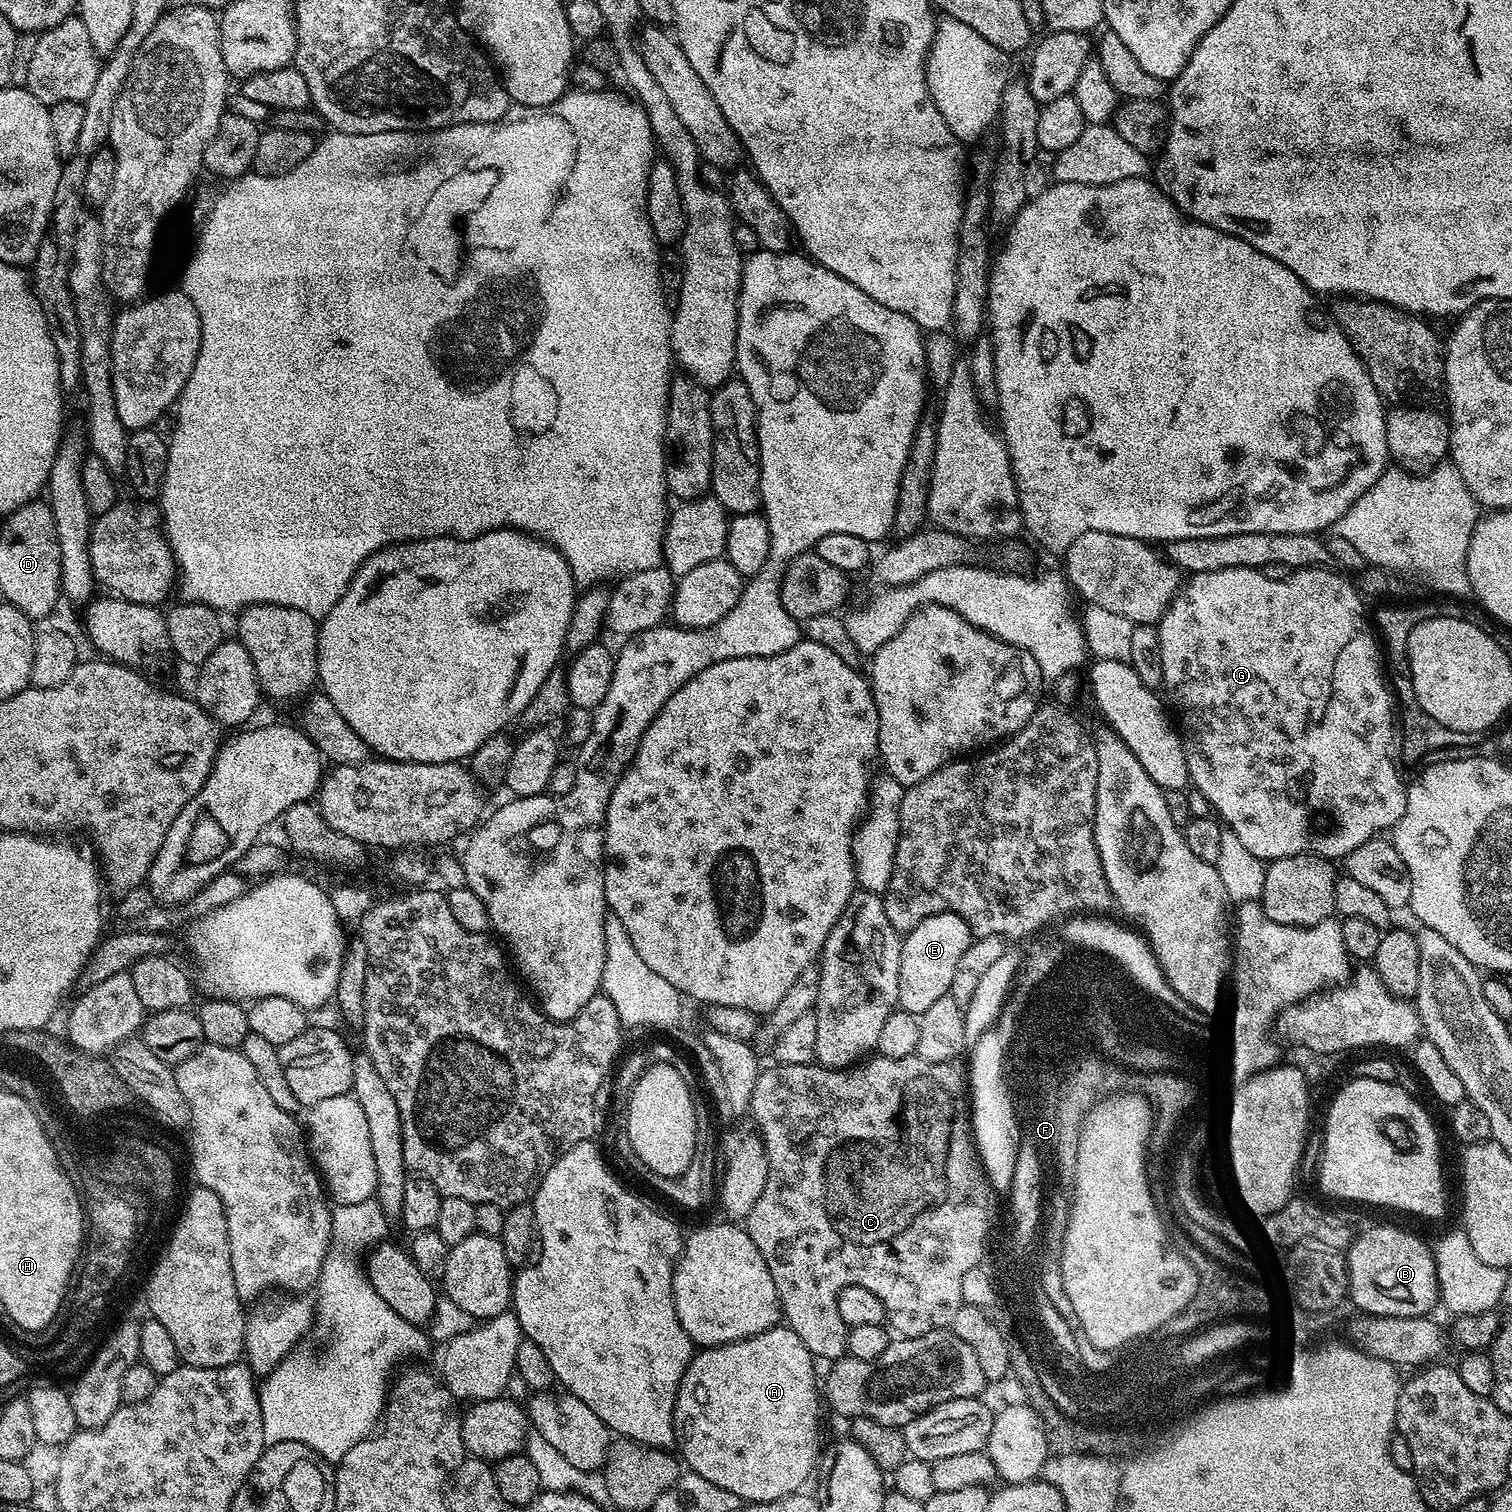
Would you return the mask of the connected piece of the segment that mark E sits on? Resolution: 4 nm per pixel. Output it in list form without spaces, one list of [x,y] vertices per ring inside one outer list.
[[[943,912],[918,922],[918,926],[914,926],[914,930],[903,937],[900,945],[897,1005],[903,1011],[918,1017],[922,1010],[927,1010],[933,1002],[938,1002],[938,998],[947,996],[950,982],[954,978],[954,969],[973,939],[970,926],[966,926],[966,922],[958,918],[958,914]]]

